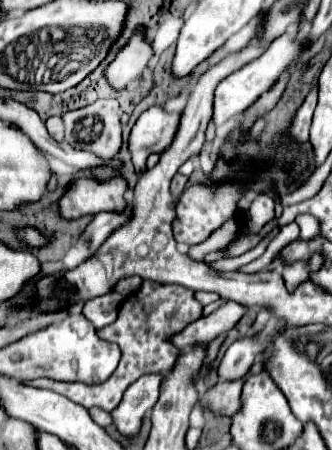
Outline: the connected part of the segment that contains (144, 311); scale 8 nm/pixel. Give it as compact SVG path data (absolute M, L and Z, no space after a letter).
M144 281L140 289L122 303L118 319L112 325L96 331L100 339L114 341L122 349L120 365L108 377L108 381L98 383L98 385L86 385L86 383L58 383L52 379L32 379L32 381L26 381L26 385L44 387L54 393L60 393L86 409L100 407L104 411L112 411L122 401L122 393L128 389L128 385L132 385L140 375L168 373L174 367L180 351L176 345L170 343L170 337L180 333L188 323L200 317L202 317L202 305L194 299L194 291L186 287L156 283L156 281Z

